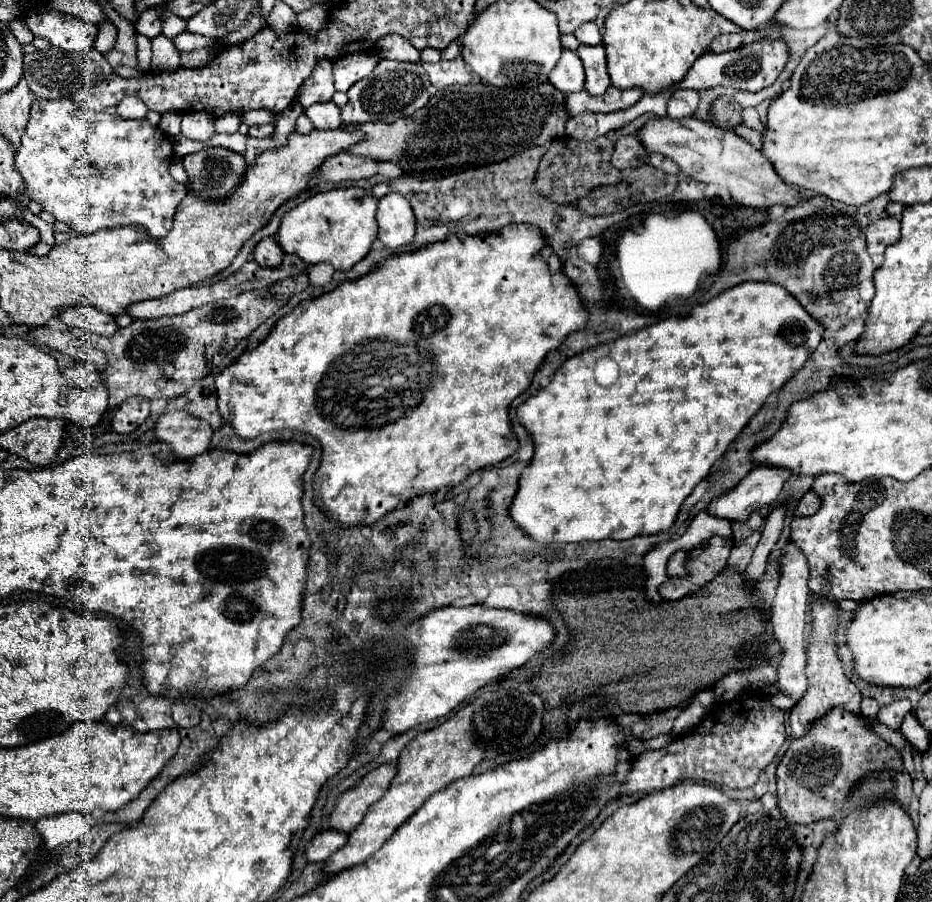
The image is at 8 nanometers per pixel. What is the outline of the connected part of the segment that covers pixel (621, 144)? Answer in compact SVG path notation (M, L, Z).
M635 135L621 137L615 143L615 151L611 155L611 163L613 163L615 169L619 169L619 171L635 169L635 167L643 165L645 161L647 161L647 151Z

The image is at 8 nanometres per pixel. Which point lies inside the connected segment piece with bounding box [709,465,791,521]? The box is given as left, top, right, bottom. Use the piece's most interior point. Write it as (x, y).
(761, 487)

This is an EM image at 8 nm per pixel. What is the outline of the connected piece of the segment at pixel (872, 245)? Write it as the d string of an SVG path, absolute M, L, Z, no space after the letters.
M883 217L879 221L873 221L867 231L867 249L869 255L885 253L885 249L899 241L899 219L895 217Z

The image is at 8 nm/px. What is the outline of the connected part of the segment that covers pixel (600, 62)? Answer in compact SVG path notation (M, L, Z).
M579 45L577 55L585 65L585 91L589 91L591 95L603 95L611 85L605 67L605 49L601 45Z

